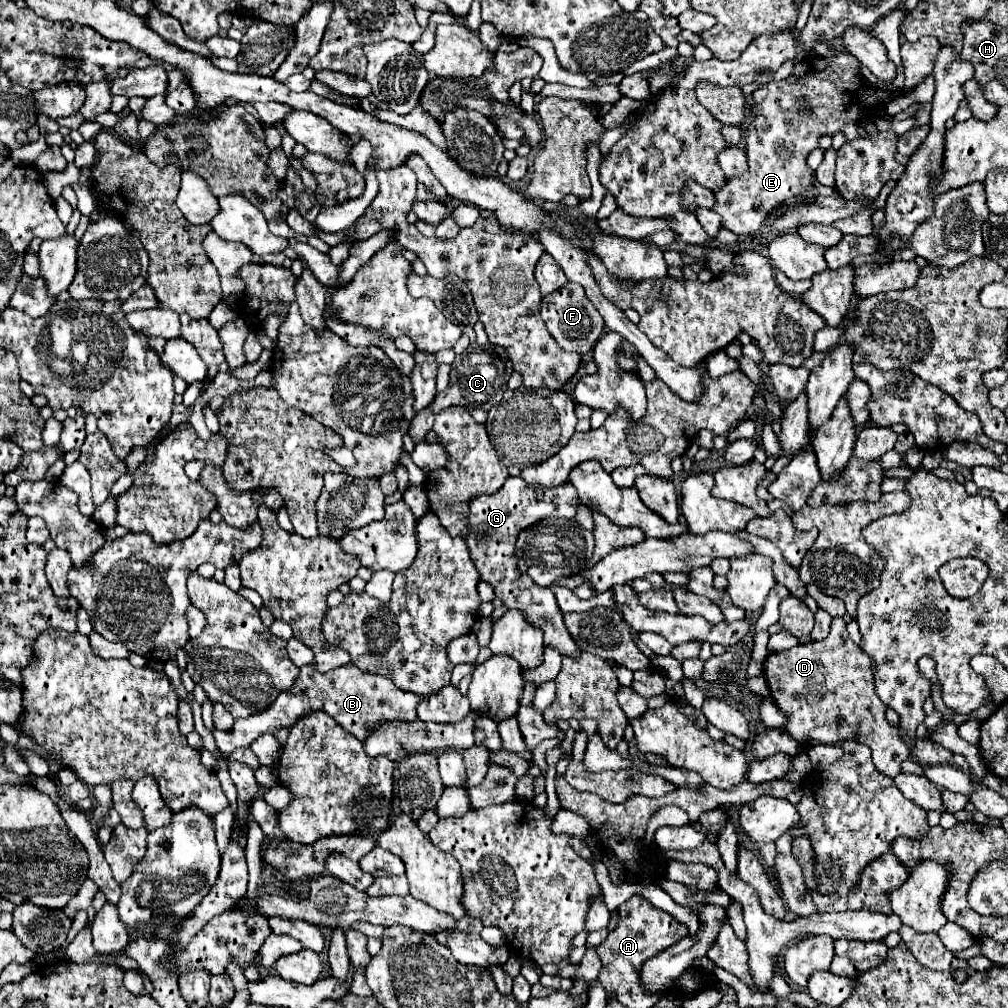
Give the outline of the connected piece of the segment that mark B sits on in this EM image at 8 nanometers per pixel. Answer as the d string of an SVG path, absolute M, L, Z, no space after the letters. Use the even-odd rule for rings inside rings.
M309 663L309 665L301 667L301 673L299 673L295 685L289 691L279 693L279 697L273 701L271 707L267 707L263 713L255 713L247 719L237 719L235 727L231 731L215 731L213 737L215 737L217 749L223 755L231 755L239 747L249 747L263 733L291 729L291 725L295 725L295 721L299 717L313 713L313 711L325 711L345 731L353 733L363 743L363 737L367 737L367 733L371 733L371 729L375 729L375 725L379 725L379 721L415 721L419 699L423 701L423 697L419 697L415 693L399 691L387 677L365 673L359 667L355 667L353 663L333 669L329 673L323 673L323 675L315 669L313 663Z

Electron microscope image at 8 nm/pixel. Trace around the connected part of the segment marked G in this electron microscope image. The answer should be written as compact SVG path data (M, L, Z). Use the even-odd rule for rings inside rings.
M509 477L497 493L479 495L479 497L475 497L475 501L471 501L469 531L467 531L467 537L463 537L467 541L471 561L475 563L481 579L493 585L495 595L507 607L515 607L519 613L525 615L525 619L531 625L543 629L545 645L559 649L559 653L567 655L567 657L579 657L581 651L577 649L573 637L569 635L569 631L563 623L563 611L559 609L557 599L555 599L551 589L535 585L535 581L531 581L527 575L517 571L513 549L515 549L515 537L519 535L519 531L527 529L529 525L533 525L541 519L547 519L547 517L573 519L577 513L575 499L577 499L575 487L571 483L561 485L561 487L553 487L553 489L533 491L523 483L521 477Z

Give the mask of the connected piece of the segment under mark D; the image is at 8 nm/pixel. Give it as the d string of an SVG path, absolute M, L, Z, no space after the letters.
M841 617L833 619L831 633L825 641L797 645L787 651L771 653L763 663L763 673L769 683L771 699L787 717L787 723L783 725L785 733L791 735L795 741L799 741L803 747L809 747L815 743L837 745L839 741L857 739L861 735L861 743L873 749L873 763L879 773L887 777L897 777L897 773L901 773L901 763L909 757L909 751L899 737L899 729L891 727L885 719L887 705L883 705L883 701L879 701L879 695L875 693L871 659L849 639L845 621Z

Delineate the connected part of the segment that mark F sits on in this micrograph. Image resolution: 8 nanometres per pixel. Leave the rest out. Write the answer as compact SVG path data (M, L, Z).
M571 281L561 291L543 297L541 317L543 317L549 333L555 337L555 341L565 351L575 351L575 353L581 353L581 355L589 353L595 347L595 343L601 339L603 327L605 327L601 315L597 313L593 303L585 297L583 287L577 285L577 283L571 283Z

